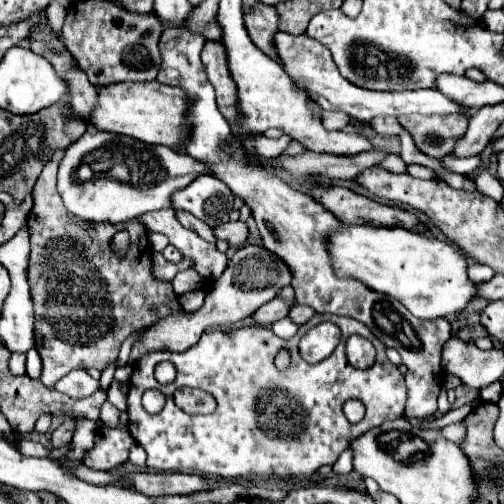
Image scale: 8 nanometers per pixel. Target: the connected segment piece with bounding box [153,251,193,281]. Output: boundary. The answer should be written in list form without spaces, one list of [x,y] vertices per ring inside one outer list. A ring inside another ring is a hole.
[[[157,251],[153,253],[153,275],[157,275],[157,279],[173,281],[173,277],[179,271],[185,271],[189,267],[193,267],[193,261],[191,259],[181,259],[179,263],[171,263],[161,253],[157,253]]]

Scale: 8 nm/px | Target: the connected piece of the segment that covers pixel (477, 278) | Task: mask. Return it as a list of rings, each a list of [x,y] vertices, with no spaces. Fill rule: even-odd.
[[[471,263],[469,265],[469,279],[473,283],[483,283],[491,279],[491,269],[489,265],[481,265],[481,263]]]

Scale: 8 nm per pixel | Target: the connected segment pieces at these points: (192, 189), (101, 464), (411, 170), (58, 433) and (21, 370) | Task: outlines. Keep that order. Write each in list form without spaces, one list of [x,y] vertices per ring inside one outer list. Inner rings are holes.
[[[201,175],[185,189],[177,191],[177,195],[173,195],[171,207],[173,211],[189,211],[197,219],[205,221],[209,227],[217,227],[229,221],[233,201],[235,195],[221,179]]]
[[[101,429],[97,431],[97,443],[93,445],[93,451],[86,453],[82,462],[91,469],[111,471],[119,463],[127,461],[133,443],[135,441],[127,429]]]
[[[409,165],[407,167],[407,175],[413,175],[417,179],[433,179],[435,177],[435,173],[431,169],[423,167],[423,165]]]
[[[65,419],[65,421],[53,431],[51,445],[53,445],[53,447],[63,447],[63,445],[67,445],[69,439],[73,437],[73,427],[77,427],[75,421],[73,421],[73,419]]]
[[[11,353],[9,369],[11,369],[11,373],[13,373],[13,375],[25,375],[25,355]]]

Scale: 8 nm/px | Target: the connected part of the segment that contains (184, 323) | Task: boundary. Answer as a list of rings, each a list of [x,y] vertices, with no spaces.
[[[243,245],[243,249],[239,249],[231,257],[223,275],[207,291],[205,305],[195,313],[177,313],[177,315],[171,315],[171,317],[159,321],[157,325],[145,329],[141,341],[135,343],[135,347],[131,351],[129,363],[133,365],[143,355],[157,351],[157,349],[185,351],[191,345],[195,345],[199,341],[201,333],[207,331],[209,327],[227,327],[227,325],[247,319],[261,305],[271,301],[289,283],[291,283],[291,271],[275,253],[269,253],[265,247],[259,247],[259,245]]]

